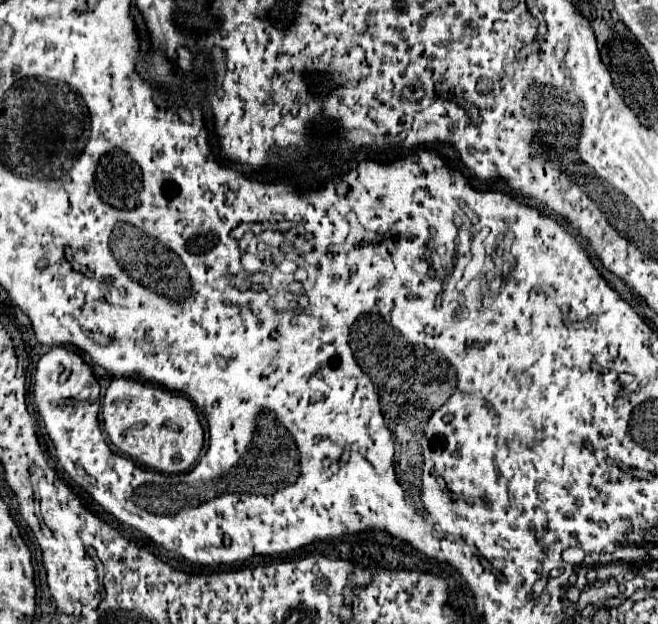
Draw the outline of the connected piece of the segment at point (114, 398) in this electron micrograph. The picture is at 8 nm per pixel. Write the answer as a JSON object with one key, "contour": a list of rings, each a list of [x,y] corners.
{"contour":[[[115,378],[109,384],[103,398],[103,428],[121,454],[161,474],[189,472],[203,448],[203,428],[193,404],[135,378]]]}

